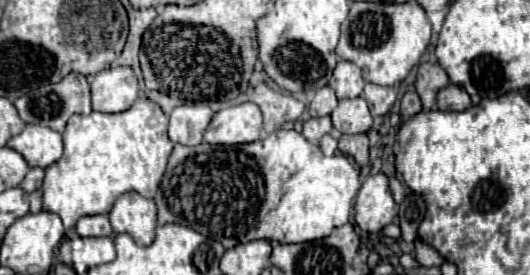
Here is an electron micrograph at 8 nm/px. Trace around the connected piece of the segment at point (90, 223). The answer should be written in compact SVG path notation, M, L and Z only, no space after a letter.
M105 214L101 216L83 216L77 222L77 234L79 236L113 236L109 218Z

